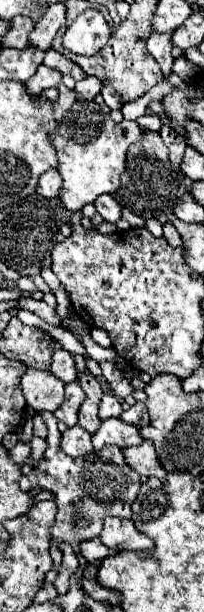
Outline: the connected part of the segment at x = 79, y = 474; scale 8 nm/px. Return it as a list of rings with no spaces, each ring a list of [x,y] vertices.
[[[39,413],[47,427],[47,451],[43,453],[43,459],[39,465],[21,479],[21,489],[29,491],[35,485],[53,491],[55,503],[57,503],[57,517],[51,525],[51,541],[53,543],[69,543],[75,549],[79,547],[79,541],[99,537],[103,517],[121,517],[131,519],[131,503],[135,501],[139,489],[141,489],[141,477],[135,469],[129,469],[125,465],[123,449],[117,449],[117,445],[105,445],[101,453],[89,453],[85,457],[71,457],[61,451],[59,441],[61,435],[57,431],[57,419],[53,413]]]

